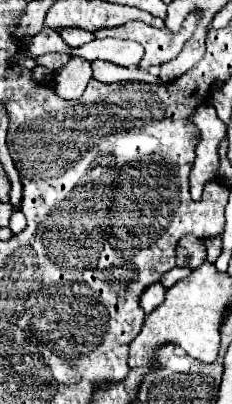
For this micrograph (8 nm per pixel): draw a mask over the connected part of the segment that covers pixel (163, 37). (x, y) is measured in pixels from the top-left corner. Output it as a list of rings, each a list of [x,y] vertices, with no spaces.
[[[187,16],[177,34],[171,32],[169,28],[153,28],[143,22],[127,22],[119,28],[103,28],[95,32],[95,36],[97,38],[105,38],[105,36],[129,38],[129,40],[143,44],[145,56],[139,66],[149,68],[149,66],[169,62],[179,54],[179,50],[183,48],[183,44],[191,38],[195,30],[195,20],[197,20],[195,16]]]

